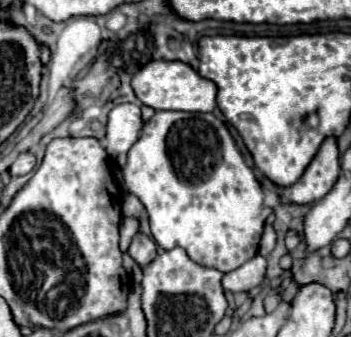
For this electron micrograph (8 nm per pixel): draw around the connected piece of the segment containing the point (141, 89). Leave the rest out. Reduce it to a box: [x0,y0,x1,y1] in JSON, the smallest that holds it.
[131,61,217,113]

